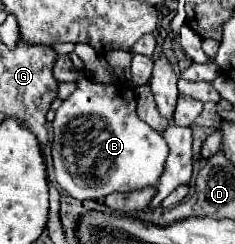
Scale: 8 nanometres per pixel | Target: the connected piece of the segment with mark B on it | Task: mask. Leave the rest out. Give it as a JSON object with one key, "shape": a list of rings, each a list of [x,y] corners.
{"shape":[[[89,78],[77,82],[77,90],[63,100],[61,108],[55,112],[53,128],[53,166],[59,186],[77,200],[103,200],[111,192],[139,190],[145,186],[157,186],[167,158],[167,142],[151,126],[147,126],[135,112],[135,94],[123,84],[99,84]]]}

